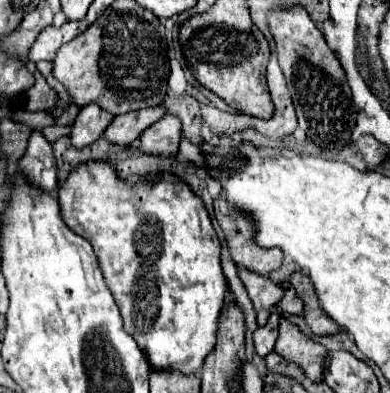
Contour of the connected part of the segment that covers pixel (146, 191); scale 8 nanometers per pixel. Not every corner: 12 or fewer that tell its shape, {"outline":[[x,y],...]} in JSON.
{"outline":[[107,161],[57,199],[151,371],[203,369],[227,291],[203,201]]}

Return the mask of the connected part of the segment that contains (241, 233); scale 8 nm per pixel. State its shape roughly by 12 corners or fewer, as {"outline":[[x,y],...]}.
{"outline":[[225,197],[215,201],[237,267],[259,275],[275,271],[283,253],[253,243],[249,219]]}

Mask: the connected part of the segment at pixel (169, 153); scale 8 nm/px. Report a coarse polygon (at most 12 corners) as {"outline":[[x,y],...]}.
{"outline":[[165,115],[139,137],[139,151],[175,157],[181,121]]}

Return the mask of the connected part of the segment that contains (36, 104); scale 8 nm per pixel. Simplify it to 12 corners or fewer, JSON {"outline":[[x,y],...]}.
{"outline":[[41,73],[25,95],[27,111],[51,109],[57,93]]}

